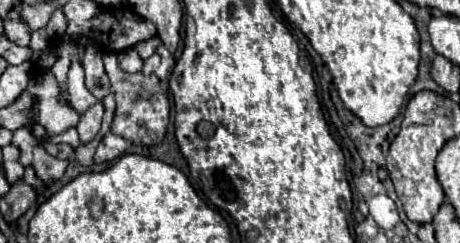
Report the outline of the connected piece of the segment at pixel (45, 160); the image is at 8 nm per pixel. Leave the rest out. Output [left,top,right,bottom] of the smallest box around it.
[32,147,69,182]

